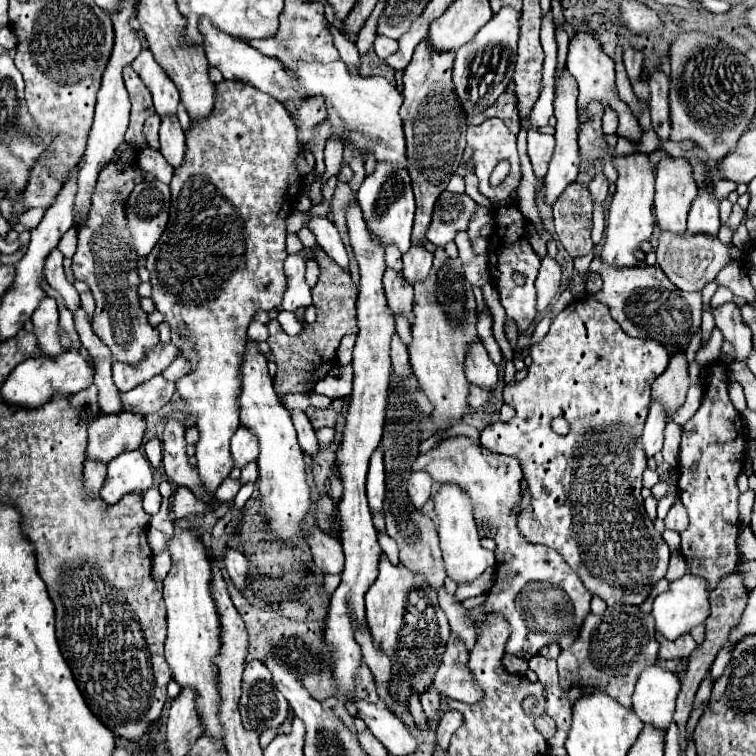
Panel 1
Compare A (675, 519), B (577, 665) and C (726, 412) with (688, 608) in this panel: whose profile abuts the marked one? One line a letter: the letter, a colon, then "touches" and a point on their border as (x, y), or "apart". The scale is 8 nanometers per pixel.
A: apart
B: touches (653, 622)
C: touches (701, 578)

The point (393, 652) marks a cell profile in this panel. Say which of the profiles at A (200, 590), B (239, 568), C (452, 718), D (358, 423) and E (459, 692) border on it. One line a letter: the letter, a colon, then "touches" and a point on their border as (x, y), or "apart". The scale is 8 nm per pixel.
A: apart
B: apart
C: apart
D: touches (368, 588)
E: touches (441, 657)

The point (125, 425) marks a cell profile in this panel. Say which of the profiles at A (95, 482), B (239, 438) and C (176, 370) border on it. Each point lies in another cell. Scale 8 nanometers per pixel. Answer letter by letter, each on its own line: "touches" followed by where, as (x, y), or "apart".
A: touches (97, 460)
B: apart
C: apart

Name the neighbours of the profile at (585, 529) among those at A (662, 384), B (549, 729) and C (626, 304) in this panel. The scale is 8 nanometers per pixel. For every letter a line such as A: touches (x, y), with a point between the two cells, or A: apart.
A: touches (657, 377)
B: apart
C: touches (624, 331)

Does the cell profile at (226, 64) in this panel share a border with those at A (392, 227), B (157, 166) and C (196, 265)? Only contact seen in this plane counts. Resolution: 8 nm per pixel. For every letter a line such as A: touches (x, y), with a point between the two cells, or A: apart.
A: touches (393, 164)
B: apart
C: touches (258, 90)

